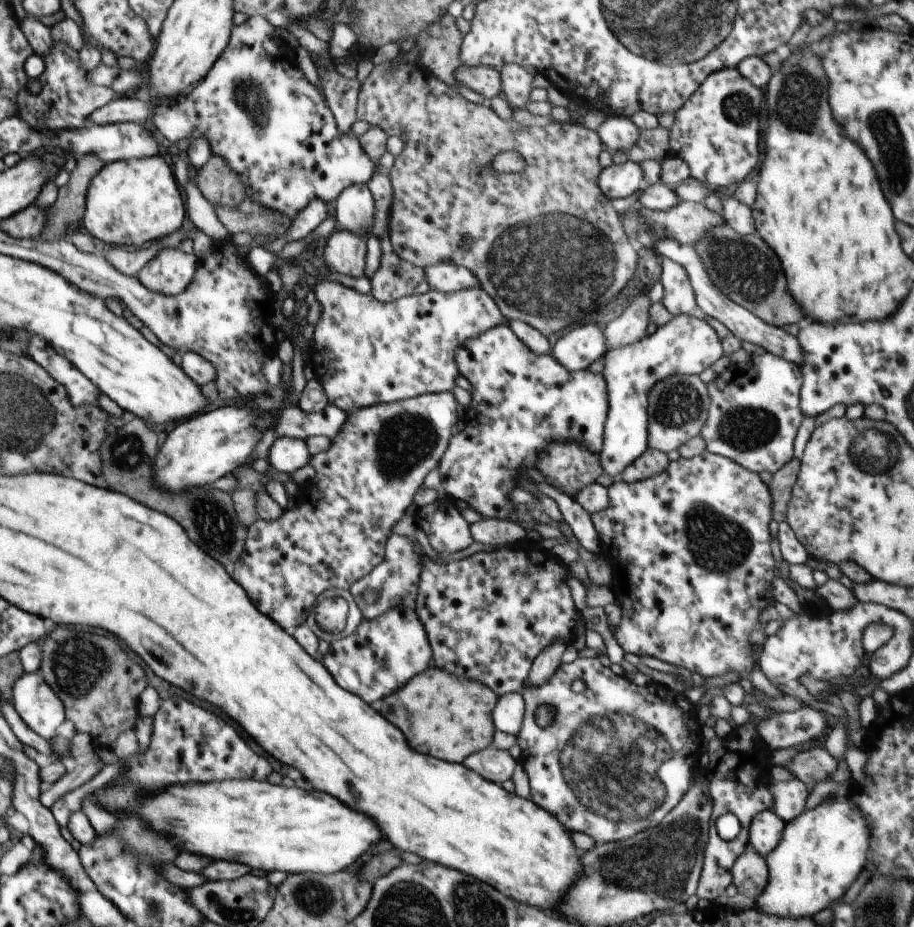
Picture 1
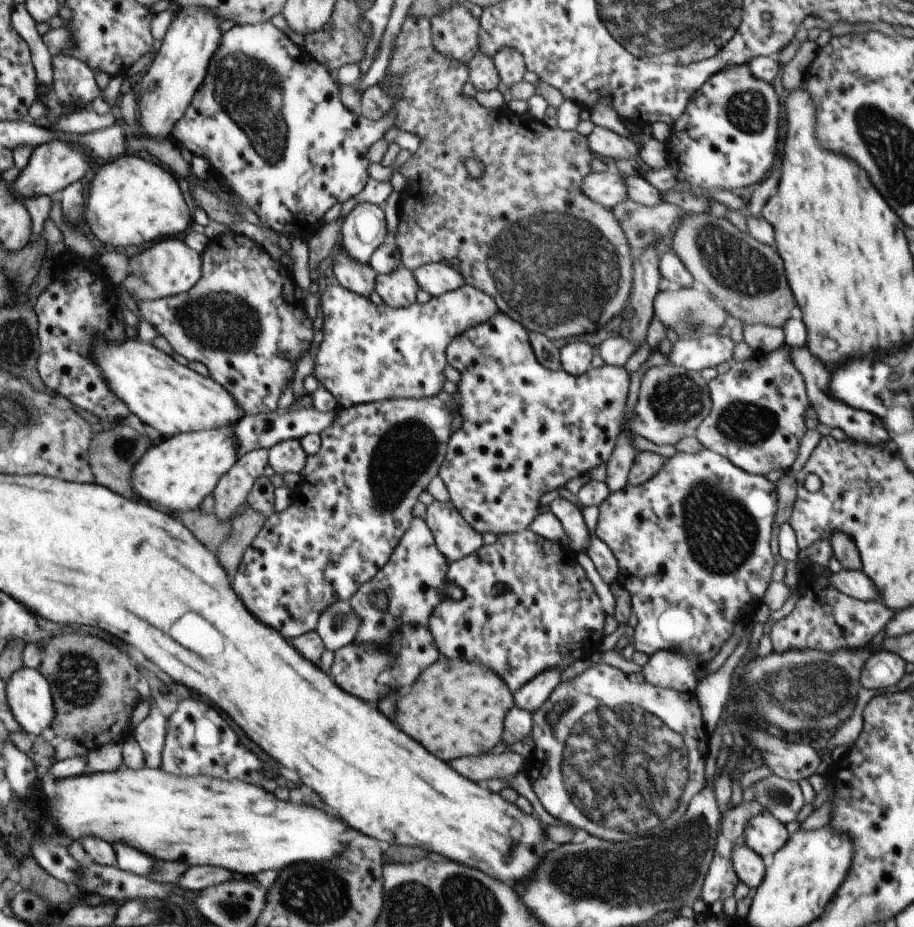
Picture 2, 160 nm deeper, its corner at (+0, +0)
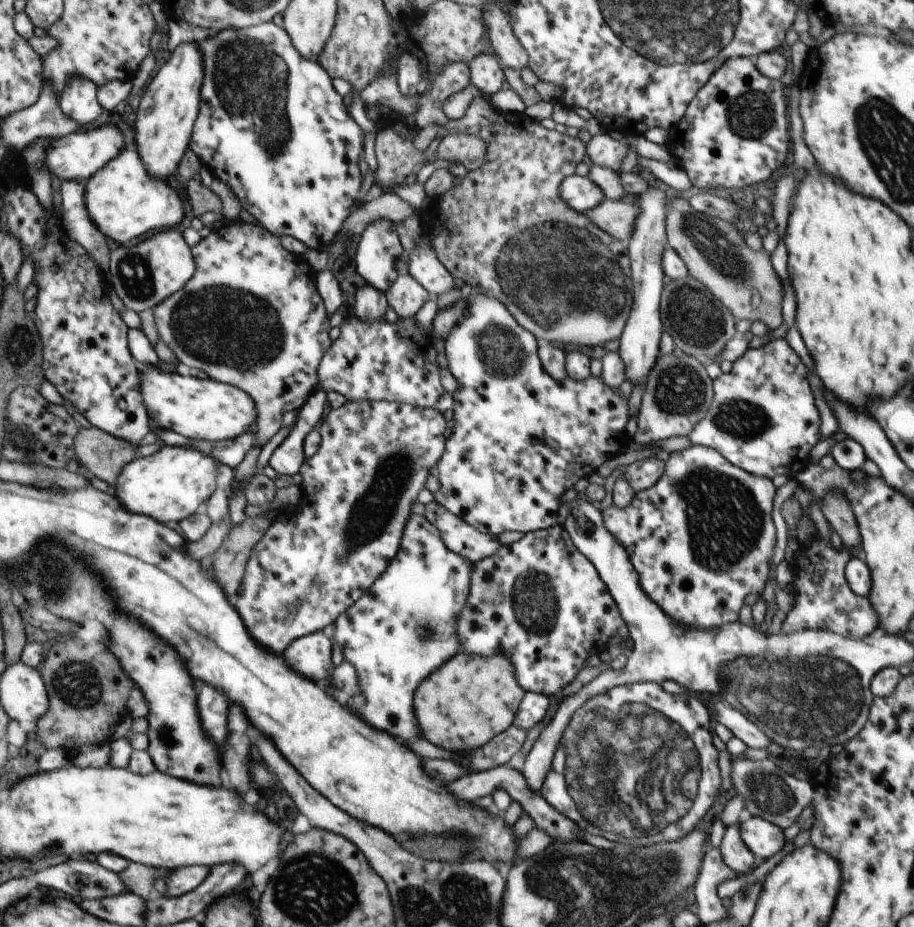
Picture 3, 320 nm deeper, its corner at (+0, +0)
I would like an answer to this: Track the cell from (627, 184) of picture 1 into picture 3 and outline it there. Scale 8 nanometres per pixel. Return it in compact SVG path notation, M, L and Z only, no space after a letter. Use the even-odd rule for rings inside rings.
M572 175L566 177L559 188L560 196L576 212L592 210L606 199L599 186L587 176Z

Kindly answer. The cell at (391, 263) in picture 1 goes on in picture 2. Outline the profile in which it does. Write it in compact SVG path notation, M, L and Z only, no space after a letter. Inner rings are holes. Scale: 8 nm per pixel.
M400 266L390 274L377 273L375 291L381 296L384 304L399 309L416 303L419 284L413 272Z

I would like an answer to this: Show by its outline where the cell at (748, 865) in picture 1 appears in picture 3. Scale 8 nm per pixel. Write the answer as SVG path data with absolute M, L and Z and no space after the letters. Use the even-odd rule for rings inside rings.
M736 822L726 828L719 847L724 862L738 874L752 872L754 855L747 844L742 840L739 828L741 824Z

